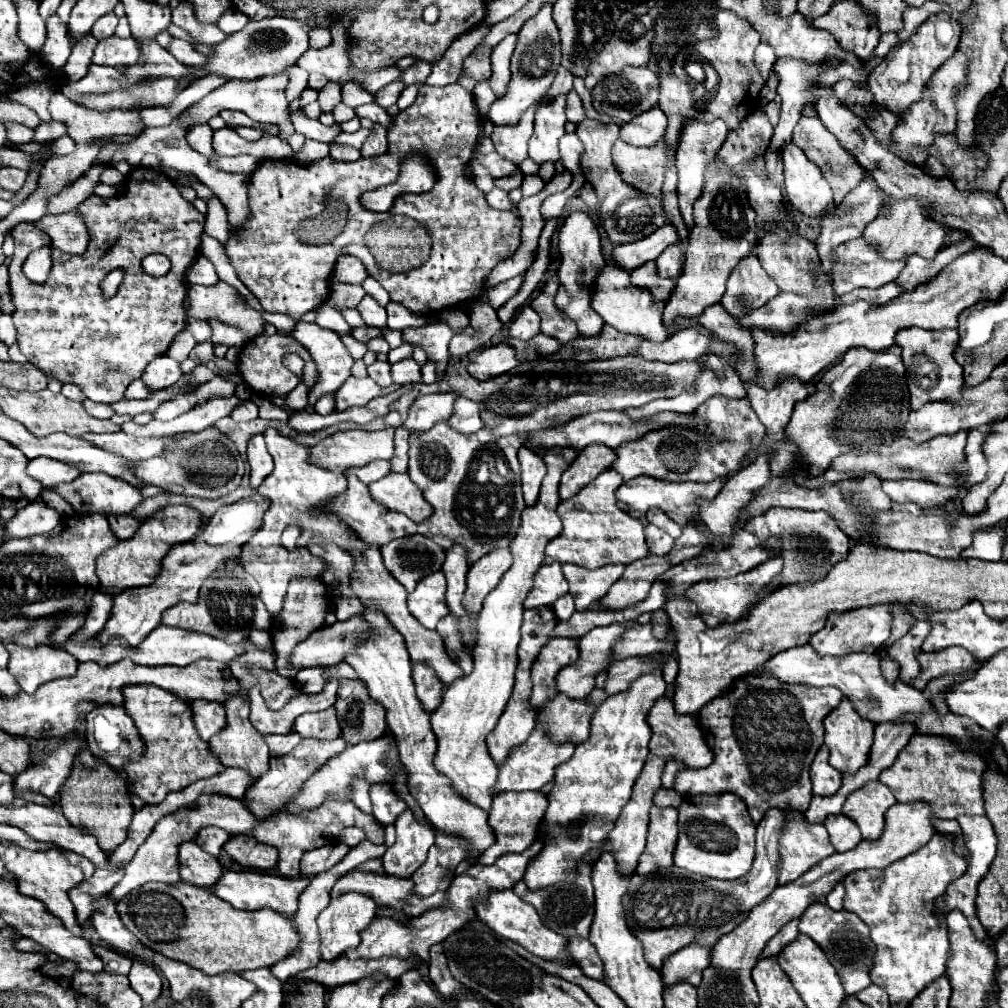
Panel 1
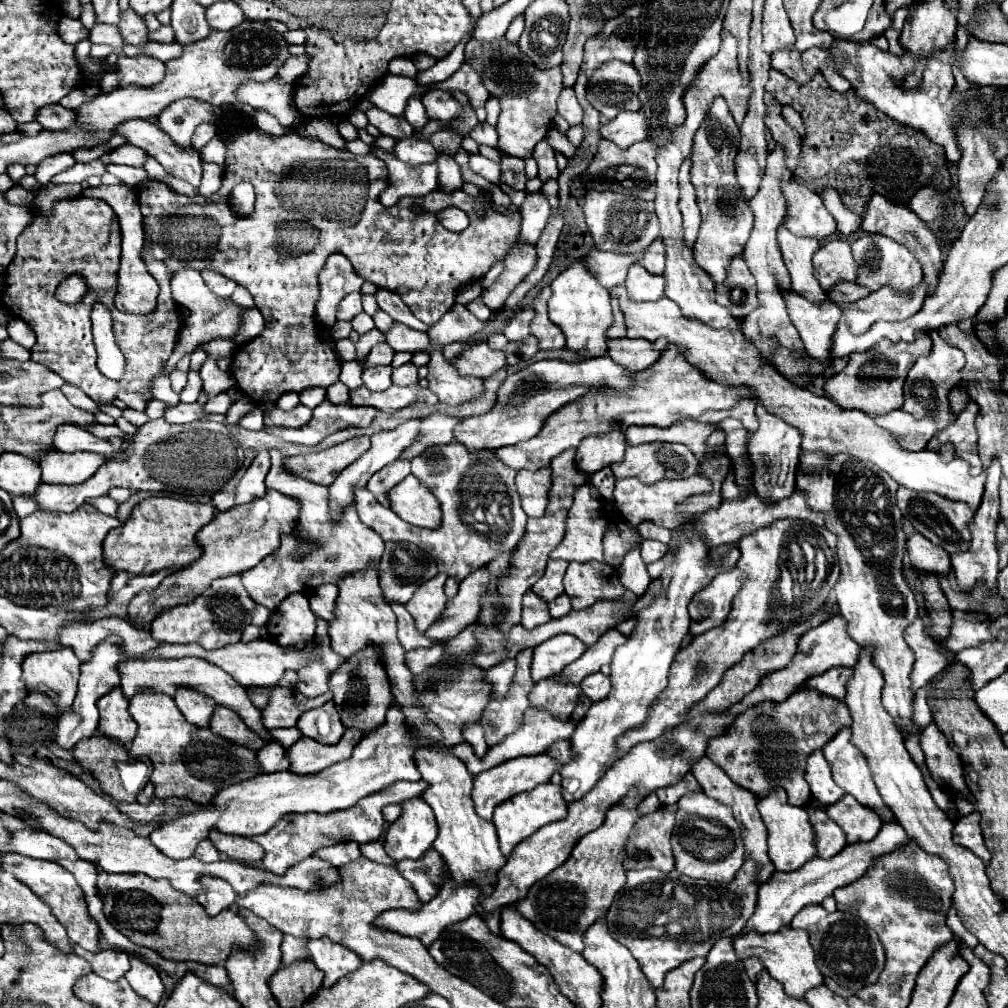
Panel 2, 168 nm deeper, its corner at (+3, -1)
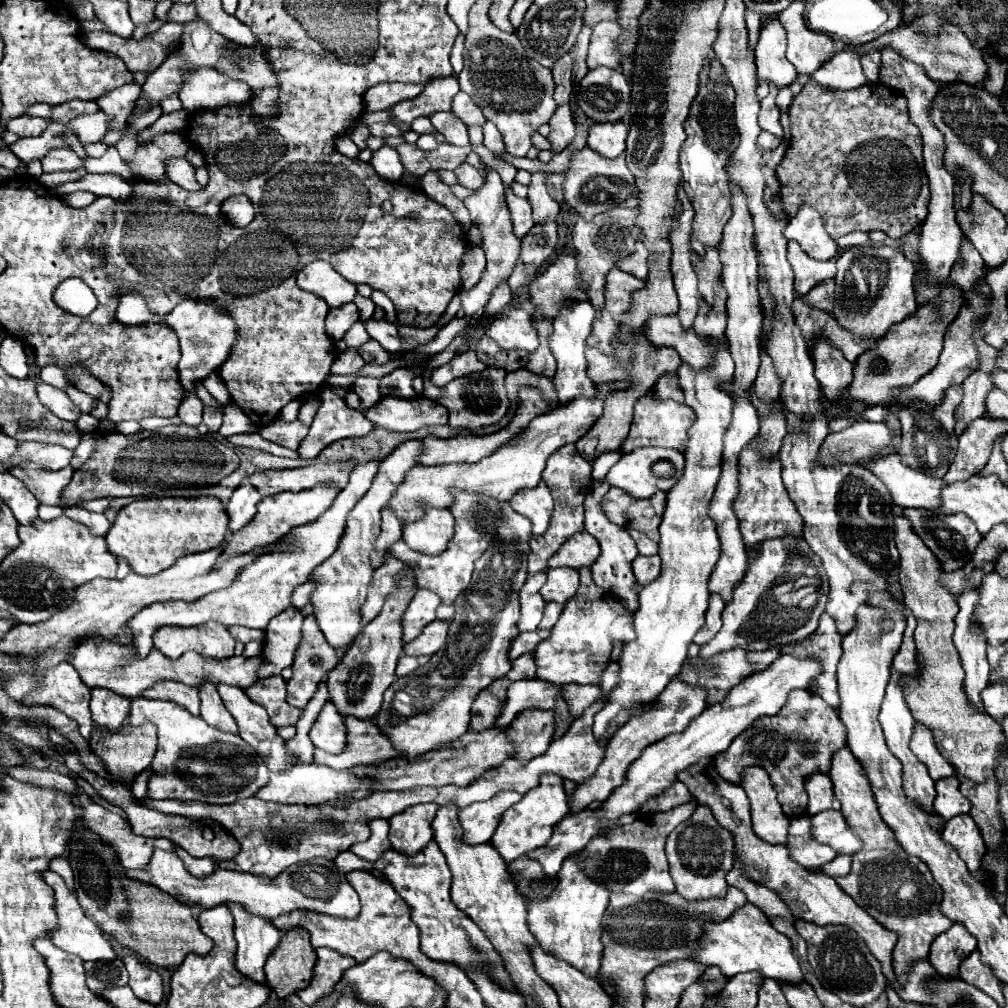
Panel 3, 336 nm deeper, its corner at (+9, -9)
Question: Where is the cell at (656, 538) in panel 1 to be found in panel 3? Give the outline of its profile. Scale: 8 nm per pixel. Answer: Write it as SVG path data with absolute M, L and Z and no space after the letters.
M638 556L632 562L632 568L640 586L650 584L660 572L660 556Z

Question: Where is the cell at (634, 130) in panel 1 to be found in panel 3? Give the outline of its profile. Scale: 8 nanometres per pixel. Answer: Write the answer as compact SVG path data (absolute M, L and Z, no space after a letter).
M596 122L590 126L586 146L604 158L616 158L626 148L626 134L628 134L628 128L624 122L616 122L616 124Z

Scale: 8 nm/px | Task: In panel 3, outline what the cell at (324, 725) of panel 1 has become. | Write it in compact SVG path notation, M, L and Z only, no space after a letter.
M328 702L318 720L314 722L312 730L310 730L310 738L314 742L316 748L324 750L324 752L342 752L344 744L346 744L346 724L344 718L340 716L340 712L336 712L336 706L332 702Z

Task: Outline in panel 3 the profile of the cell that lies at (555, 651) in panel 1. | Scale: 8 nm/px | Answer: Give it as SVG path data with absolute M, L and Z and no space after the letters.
M580 568L580 588L574 598L564 604L560 620L550 630L550 636L542 640L534 652L536 658L536 678L546 680L550 684L596 684L600 686L600 672L610 662L610 652L614 642L634 640L632 618L622 608L620 602L614 600L610 592L598 588L592 580L590 568Z

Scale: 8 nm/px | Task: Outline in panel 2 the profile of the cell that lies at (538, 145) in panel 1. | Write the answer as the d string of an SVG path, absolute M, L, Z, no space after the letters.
M544 138L542 142L538 142L538 144L534 146L532 158L534 158L536 164L538 164L538 178L540 178L540 180L558 178L556 152L554 152L554 148L548 144L548 138Z

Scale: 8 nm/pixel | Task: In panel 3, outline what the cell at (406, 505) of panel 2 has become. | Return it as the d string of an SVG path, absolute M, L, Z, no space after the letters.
M428 508L424 518L406 524L402 540L412 548L430 556L438 556L448 546L454 532L454 516L450 510Z

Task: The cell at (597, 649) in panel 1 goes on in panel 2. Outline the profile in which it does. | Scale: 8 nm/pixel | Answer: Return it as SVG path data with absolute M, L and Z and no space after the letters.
M546 678L534 684L530 692L530 704L536 708L550 708L550 712L566 718L578 706L580 696L582 696L582 690L578 684Z

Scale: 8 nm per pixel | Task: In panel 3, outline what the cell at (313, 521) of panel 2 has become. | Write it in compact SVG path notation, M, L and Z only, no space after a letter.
M306 582L306 584L302 584L302 586L298 586L296 590L294 590L294 594L292 594L292 602L294 602L294 606L296 608L302 608L304 604L308 604L308 600L310 600L310 592L314 590L314 584L312 582Z

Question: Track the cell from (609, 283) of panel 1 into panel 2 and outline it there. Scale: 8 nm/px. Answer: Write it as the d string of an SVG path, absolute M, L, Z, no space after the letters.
M614 286L610 290L610 298L616 298L624 316L626 316L626 328L628 338L646 338L650 342L658 338L668 338L672 346L682 346L686 358L692 364L698 364L702 372L706 372L710 378L722 384L750 384L756 388L756 400L764 402L770 412L776 412L782 416L788 424L796 426L804 438L802 438L802 450L808 452L828 452L828 454L848 454L858 460L868 460L876 464L880 470L888 472L890 478L894 478L900 486L916 490L916 492L934 492L950 500L966 502L972 510L978 508L986 476L970 476L968 464L960 458L954 458L950 462L944 462L940 454L930 450L910 452L904 450L890 432L880 428L872 416L862 414L858 410L842 410L838 408L830 398L816 396L804 388L794 386L786 378L782 378L774 368L762 364L760 354L754 346L746 344L744 334L740 330L714 330L708 328L702 322L688 320L680 308L666 296L658 302L634 302L628 298L624 286Z

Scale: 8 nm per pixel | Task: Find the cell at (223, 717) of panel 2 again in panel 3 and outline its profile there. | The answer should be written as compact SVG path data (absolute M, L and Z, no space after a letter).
M204 682L202 686L198 686L198 692L200 692L200 716L210 726L214 726L214 728L218 728L222 732L236 734L238 732L236 722L234 722L232 714L220 702L216 686L212 682Z

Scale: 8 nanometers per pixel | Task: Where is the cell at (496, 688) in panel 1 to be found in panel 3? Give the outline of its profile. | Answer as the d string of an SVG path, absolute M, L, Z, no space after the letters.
M566 444L564 448L560 448L558 452L554 452L548 458L548 464L546 464L546 468L542 472L542 480L548 484L556 504L554 504L554 514L552 514L548 530L542 536L532 536L532 540L530 540L530 548L532 550L530 550L530 556L528 556L528 574L536 574L536 572L542 572L544 568L548 568L548 564L546 564L548 558L552 554L556 554L558 548L570 536L574 536L576 532L584 530L584 508L582 508L582 502L584 502L584 496L590 490L592 464L578 454L576 444Z

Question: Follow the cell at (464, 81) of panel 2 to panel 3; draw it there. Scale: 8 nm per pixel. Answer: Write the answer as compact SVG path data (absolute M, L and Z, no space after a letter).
M458 92L452 100L452 112L468 126L482 126L486 122L480 108L472 102L472 98L466 92Z

